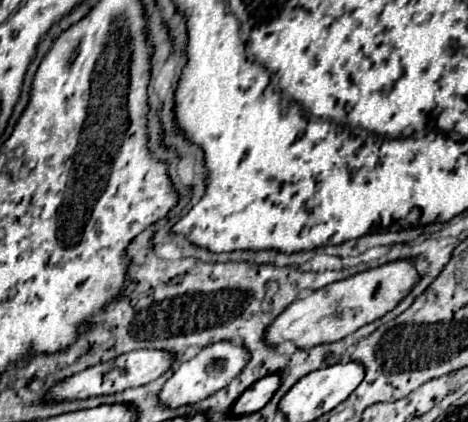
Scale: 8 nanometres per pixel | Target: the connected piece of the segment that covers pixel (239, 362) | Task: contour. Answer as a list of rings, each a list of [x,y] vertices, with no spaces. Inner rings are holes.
[[[224,340],[224,342],[216,342],[212,346],[206,346],[196,358],[182,362],[180,366],[174,368],[172,378],[164,384],[160,398],[166,406],[184,406],[184,404],[194,404],[198,400],[204,400],[208,396],[212,396],[214,392],[218,392],[220,388],[224,388],[226,384],[230,384],[248,364],[250,360],[250,352],[246,346]]]

